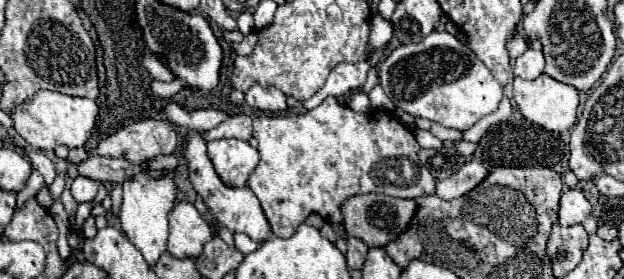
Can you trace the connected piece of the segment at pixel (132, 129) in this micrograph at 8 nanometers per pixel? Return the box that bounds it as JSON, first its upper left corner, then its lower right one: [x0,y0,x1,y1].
[97,120,177,164]

